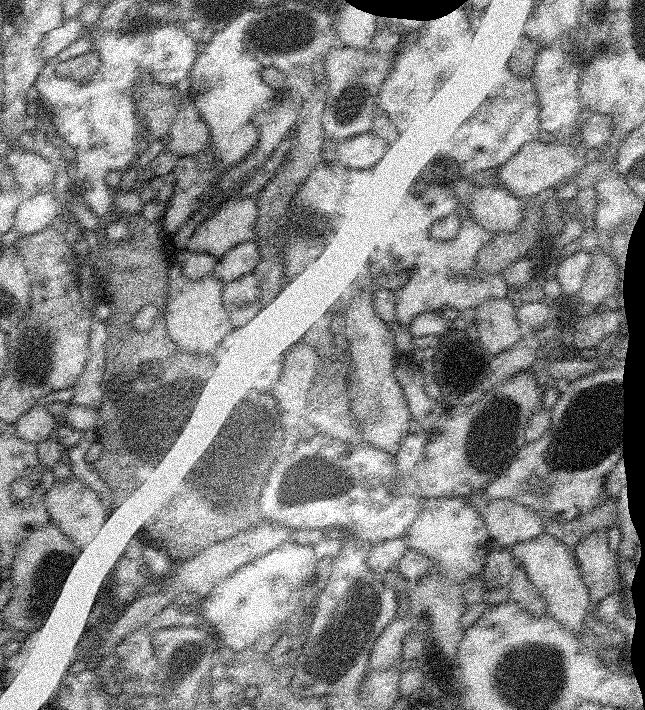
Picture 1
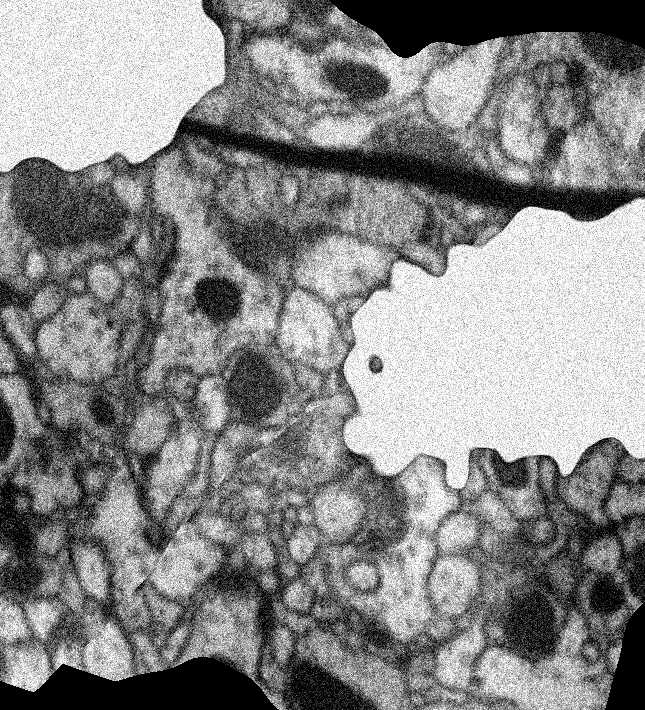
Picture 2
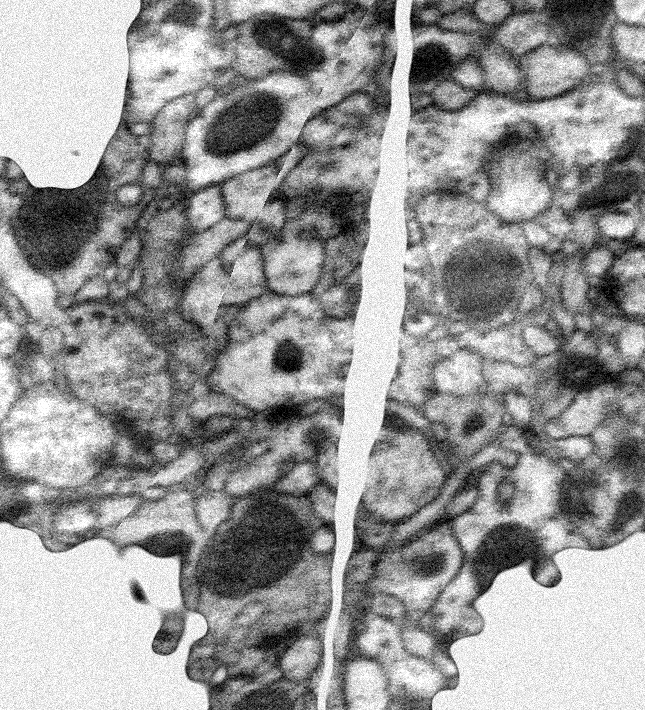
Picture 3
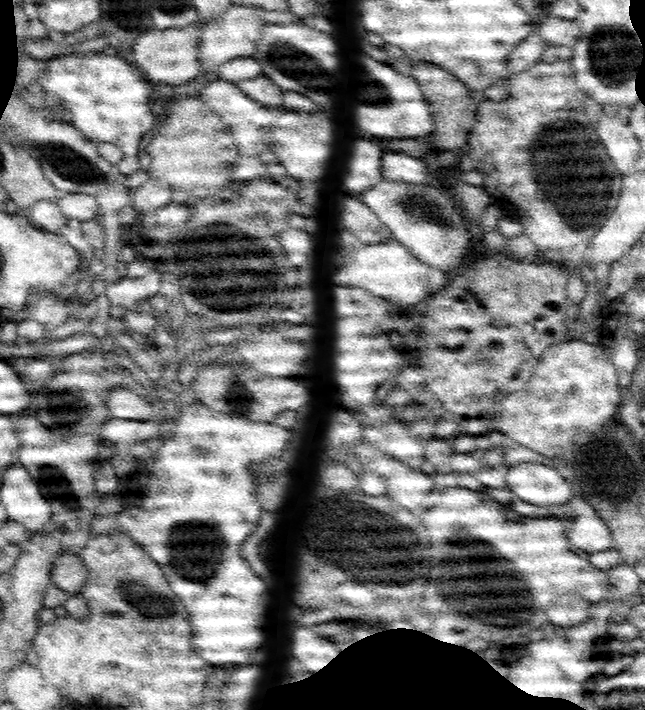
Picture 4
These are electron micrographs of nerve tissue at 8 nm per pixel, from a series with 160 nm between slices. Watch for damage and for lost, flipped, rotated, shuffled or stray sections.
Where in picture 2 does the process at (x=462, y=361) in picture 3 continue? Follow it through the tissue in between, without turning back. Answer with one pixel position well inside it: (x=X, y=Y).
(x=153, y=423)

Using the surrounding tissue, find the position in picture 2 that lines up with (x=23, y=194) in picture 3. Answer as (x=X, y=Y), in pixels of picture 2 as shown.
(x=464, y=149)

